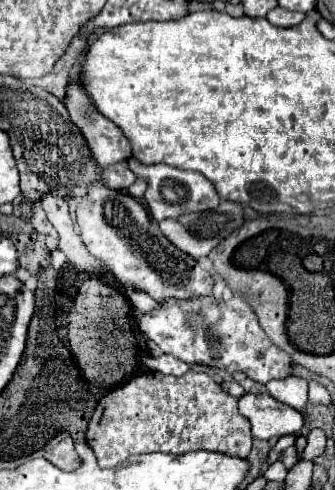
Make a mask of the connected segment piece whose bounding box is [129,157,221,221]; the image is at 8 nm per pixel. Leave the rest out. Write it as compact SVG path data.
M135 157L129 159L129 165L137 177L143 177L149 183L145 191L145 203L155 221L169 219L169 217L181 217L181 215L189 215L197 211L209 211L209 209L215 209L221 201L211 181L207 181L197 171L181 171L169 165L143 165Z

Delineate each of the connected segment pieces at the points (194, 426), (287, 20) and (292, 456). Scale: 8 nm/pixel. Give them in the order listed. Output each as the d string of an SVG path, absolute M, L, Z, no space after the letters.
M193 369L181 377L163 375L163 373L141 373L129 379L127 383L115 387L113 391L109 391L99 401L89 421L87 445L93 449L101 467L115 467L121 461L125 461L129 455L141 455L153 451L181 455L187 451L207 449L207 451L221 451L237 457L248 457L253 441L250 428L249 421L237 411L237 399L225 393L211 375Z
M275 7L271 13L267 13L267 21L271 25L277 25L277 27L295 27L305 17L307 17L307 13L293 13L293 11L287 11L283 7Z
M293 445L283 450L279 455L279 460L284 463L286 469L291 469L298 462L296 447Z

